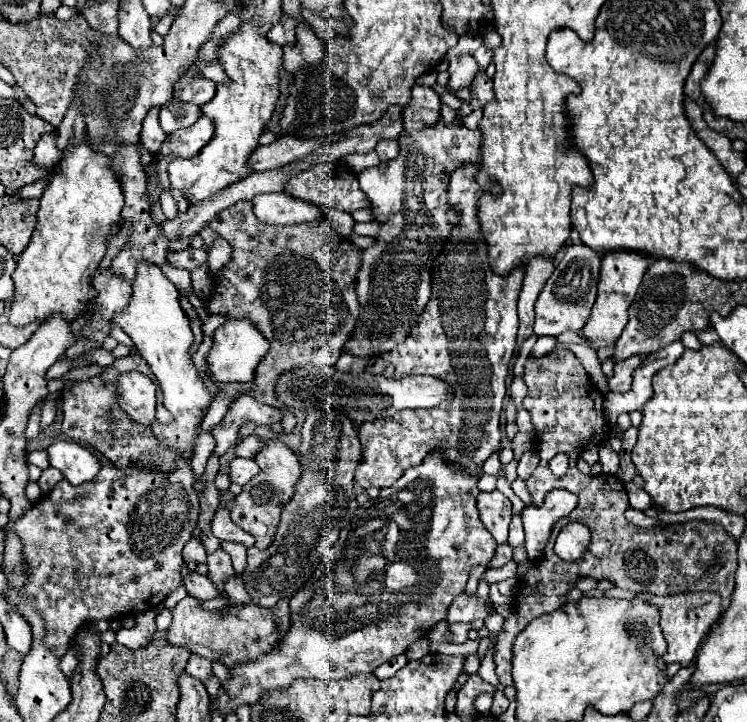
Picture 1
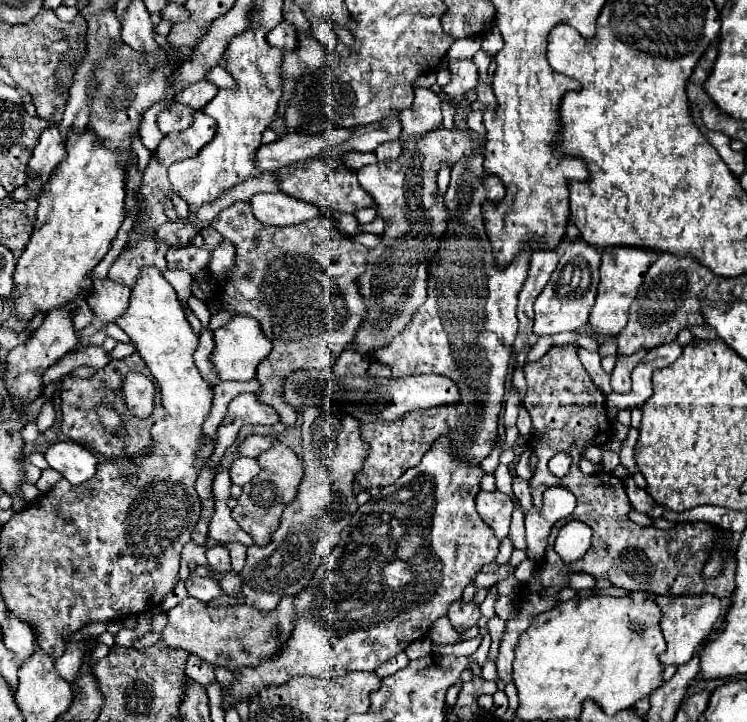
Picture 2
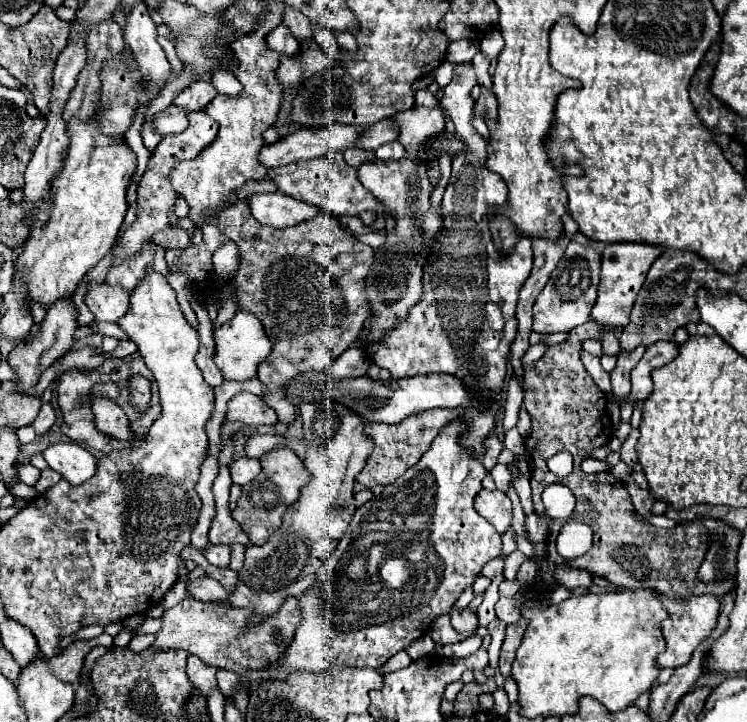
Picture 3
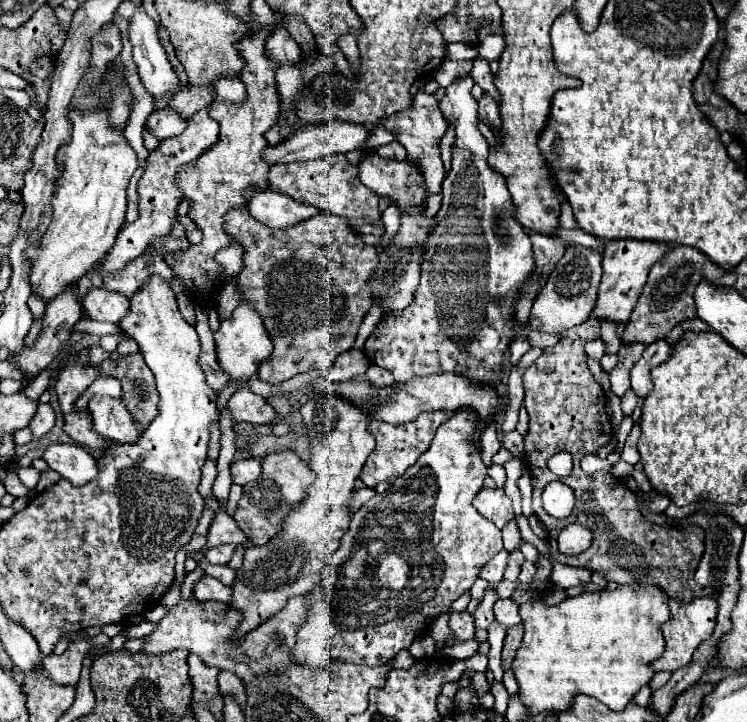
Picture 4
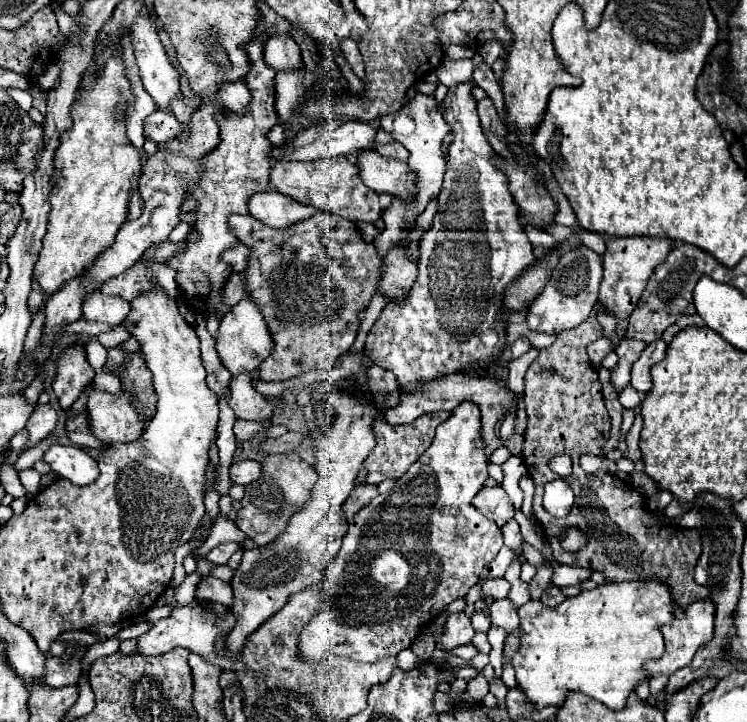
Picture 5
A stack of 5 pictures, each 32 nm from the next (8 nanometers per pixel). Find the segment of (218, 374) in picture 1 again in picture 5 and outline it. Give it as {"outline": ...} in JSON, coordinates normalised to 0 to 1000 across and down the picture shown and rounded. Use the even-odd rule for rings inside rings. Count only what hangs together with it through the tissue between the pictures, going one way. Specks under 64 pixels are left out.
{"outline":[[[335,413],[321,416],[295,446],[295,454],[289,460],[289,482],[292,482],[292,496],[297,499],[300,510],[308,512],[311,521],[319,518],[337,518],[345,512],[345,507],[361,493],[364,488],[364,468],[359,460],[356,446],[351,443],[351,435],[345,429],[345,424],[340,424],[340,418],[335,418]]]}

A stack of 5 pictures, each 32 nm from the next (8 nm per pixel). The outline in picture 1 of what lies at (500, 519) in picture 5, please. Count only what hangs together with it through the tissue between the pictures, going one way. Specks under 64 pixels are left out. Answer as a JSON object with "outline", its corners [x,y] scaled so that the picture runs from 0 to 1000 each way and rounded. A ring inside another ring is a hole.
{"outline":[[[651,681],[640,687],[640,709],[648,731],[659,740],[664,753],[680,751],[680,726],[685,720],[685,698],[669,681]]]}

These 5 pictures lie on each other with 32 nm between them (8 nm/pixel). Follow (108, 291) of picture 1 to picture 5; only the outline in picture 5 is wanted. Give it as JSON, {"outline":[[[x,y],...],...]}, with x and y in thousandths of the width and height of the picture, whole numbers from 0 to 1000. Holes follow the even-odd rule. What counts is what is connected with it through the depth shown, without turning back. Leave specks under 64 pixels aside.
{"outline":[[[126,402],[112,413],[110,429],[115,443],[131,443],[153,452],[166,446],[166,440],[174,432],[174,418],[169,418],[161,410],[142,410],[134,402]]]}

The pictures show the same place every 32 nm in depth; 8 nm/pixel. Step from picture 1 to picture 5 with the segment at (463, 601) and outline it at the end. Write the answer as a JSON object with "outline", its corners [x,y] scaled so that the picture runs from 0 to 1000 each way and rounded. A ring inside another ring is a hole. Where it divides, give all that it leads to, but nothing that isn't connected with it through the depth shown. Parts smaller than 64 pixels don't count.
{"outline":[[[621,848],[602,850],[600,853],[600,861],[597,861],[594,881],[589,884],[586,898],[589,900],[605,900],[610,895],[627,892],[632,886],[632,881],[635,881],[635,870],[632,870],[629,856]]]}

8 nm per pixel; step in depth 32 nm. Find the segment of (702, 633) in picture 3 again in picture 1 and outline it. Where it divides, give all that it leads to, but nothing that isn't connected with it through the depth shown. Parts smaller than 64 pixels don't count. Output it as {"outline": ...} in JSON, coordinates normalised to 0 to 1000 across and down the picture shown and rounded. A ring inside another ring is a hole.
{"outline":[[[819,814],[811,820],[819,828],[838,828],[838,831],[849,831],[849,828],[859,828],[862,834],[870,834],[876,839],[881,839],[884,853],[886,853],[886,873],[889,873],[889,884],[894,889],[894,903],[889,906],[892,920],[900,917],[910,917],[916,922],[921,922],[926,917],[926,911],[932,909],[934,895],[940,892],[942,881],[948,878],[950,867],[961,859],[964,848],[967,848],[967,828],[956,820],[913,820],[913,823],[902,823],[902,825],[857,825],[857,823],[846,823],[841,817],[830,817],[830,814]]]}

